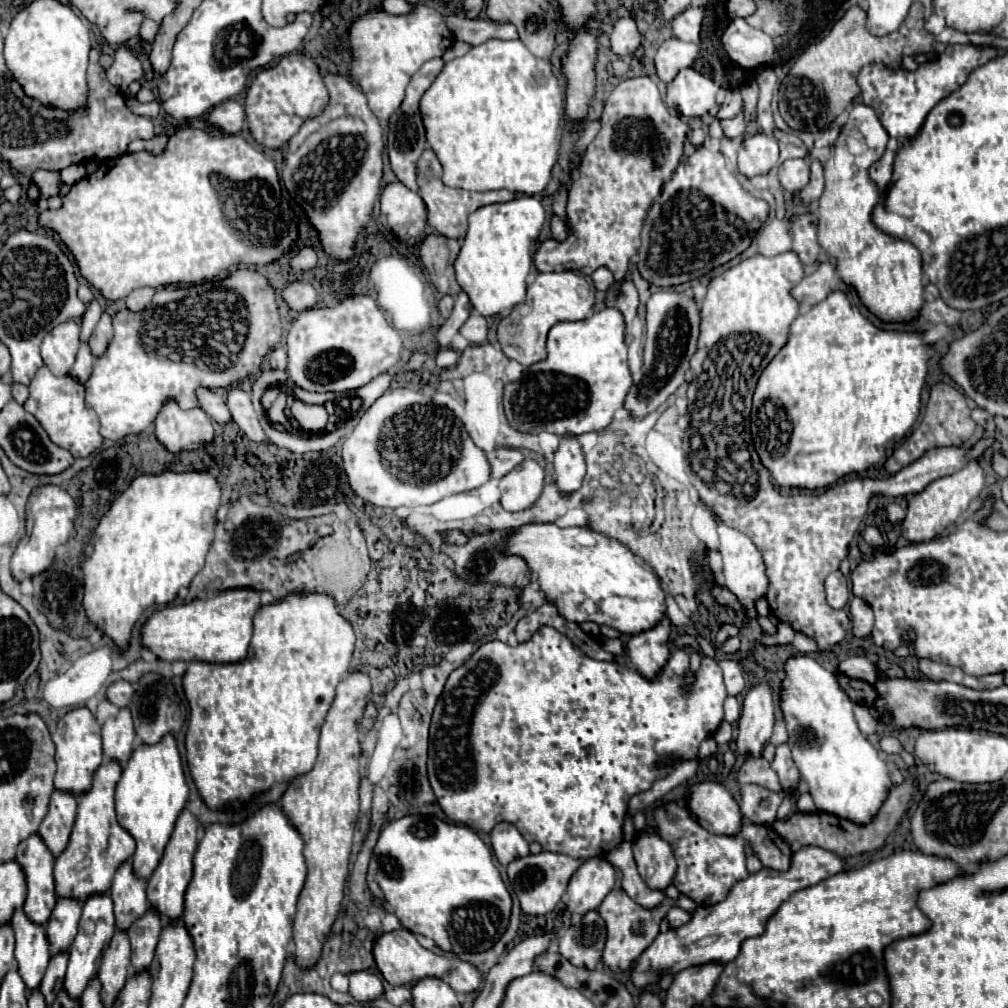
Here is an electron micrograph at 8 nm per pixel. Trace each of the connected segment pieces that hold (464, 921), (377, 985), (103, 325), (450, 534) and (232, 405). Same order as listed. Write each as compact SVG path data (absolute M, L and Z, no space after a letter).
M404 816L400 820L394 820L390 822L382 832L380 832L380 838L376 842L376 848L374 848L374 854L372 854L372 860L370 860L370 868L368 868L368 886L372 890L372 894L376 898L382 900L382 906L396 914L398 920L402 922L402 926L414 934L422 934L422 936L428 936L436 942L436 946L440 946L444 952L454 952L454 954L462 954L462 952L486 952L490 950L500 938L502 934L506 932L508 928L508 922L510 922L510 910L512 910L512 898L510 898L510 892L506 888L506 884L502 882L500 878L500 872L498 868L492 864L492 854L490 854L490 848L482 842L482 838L474 832L468 826L460 824L448 824L436 816Z
M352 972L350 974L350 996L356 1002L370 1002L384 994L382 980L370 972Z
M104 312L102 318L100 318L100 322L96 324L92 336L90 336L90 342L88 342L90 350L92 350L92 356L94 358L102 356L106 352L110 340L112 340L112 318L110 318L110 314Z
M446 530L446 532L442 532L442 536L444 536L444 542L456 544L456 546L466 544L466 542L470 540L470 534L466 534L466 532L462 532L462 530Z
M230 388L230 392L228 392L228 408L232 412L234 422L240 426L240 430L246 434L248 440L252 440L256 444L266 444L268 442L268 436L260 428L258 416L256 416L256 412L252 408L250 396L244 390Z

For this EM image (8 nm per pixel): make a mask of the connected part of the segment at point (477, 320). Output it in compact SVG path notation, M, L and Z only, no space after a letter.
M476 310L470 314L470 318L464 322L464 326L460 328L460 334L470 342L470 344L482 344L486 342L486 334L488 334L488 326L486 326L486 318L480 316Z

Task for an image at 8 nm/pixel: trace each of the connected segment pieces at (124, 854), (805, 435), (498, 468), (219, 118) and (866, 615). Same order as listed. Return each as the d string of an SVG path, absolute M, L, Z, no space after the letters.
M108 760L106 764L102 762L94 774L92 788L80 796L70 844L54 862L54 882L58 898L76 896L76 900L84 902L88 896L108 892L118 866L132 858L136 842L116 822L116 812L114 812L114 790L120 780L120 774L122 768L118 762L114 760Z
M832 292L824 302L818 306L812 306L808 312L800 314L792 326L788 342L782 346L782 350L772 358L772 362L764 368L756 392L754 392L754 406L752 406L752 442L754 448L762 460L762 464L768 468L772 480L782 488L806 488L806 490L820 490L836 484L844 476L854 472L864 472L870 466L876 466L882 458L886 458L886 452L900 444L906 436L906 432L912 428L912 424L918 418L920 412L920 392L926 378L926 362L932 356L930 346L924 346L922 334L914 332L894 332L894 330L878 330L874 324L870 324L856 306L850 306L848 298L842 292Z
M496 448L486 454L488 462L492 466L492 478L502 478L506 476L512 468L524 462L524 454L514 448Z
M226 100L208 114L208 120L212 124L218 124L226 134L238 134L246 122L244 106L236 100Z
M852 598L850 602L850 618L852 618L852 633L857 638L866 638L871 635L874 625L872 608L860 600Z

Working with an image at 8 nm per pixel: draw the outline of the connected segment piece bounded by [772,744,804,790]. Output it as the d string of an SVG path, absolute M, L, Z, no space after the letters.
M780 744L776 748L776 756L774 756L774 762L772 762L772 768L776 770L776 774L780 776L780 782L782 782L782 788L784 790L802 790L802 780L800 780L800 772L792 760L792 754L790 754L790 748L788 744Z

